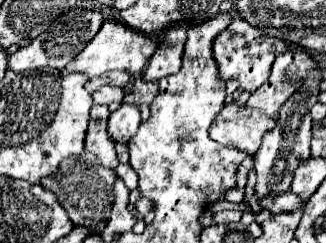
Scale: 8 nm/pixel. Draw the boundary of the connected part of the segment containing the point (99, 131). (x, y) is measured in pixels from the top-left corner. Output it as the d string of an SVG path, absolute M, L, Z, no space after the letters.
M92 106L90 126L88 126L88 134L86 134L86 150L90 154L96 154L96 158L100 158L102 166L108 166L108 170L114 172L120 162L114 152L114 142L110 140L108 132L106 132L108 114L110 114L108 106Z

